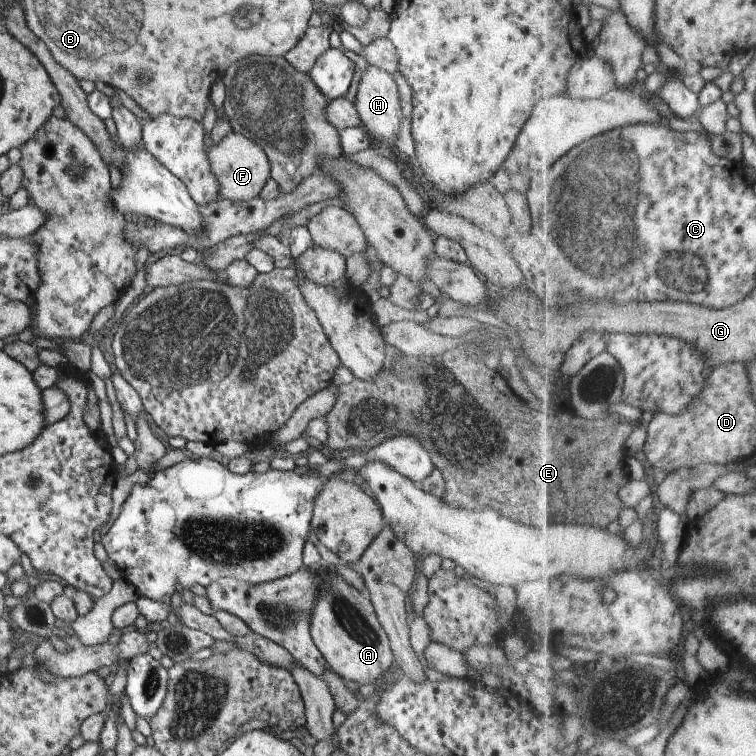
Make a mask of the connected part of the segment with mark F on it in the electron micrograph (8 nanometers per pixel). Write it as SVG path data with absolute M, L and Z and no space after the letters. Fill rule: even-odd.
M231 130L219 142L212 142L209 148L205 148L205 152L208 170L212 172L220 187L216 195L219 199L247 201L256 198L270 178L270 165L261 146L237 131Z

